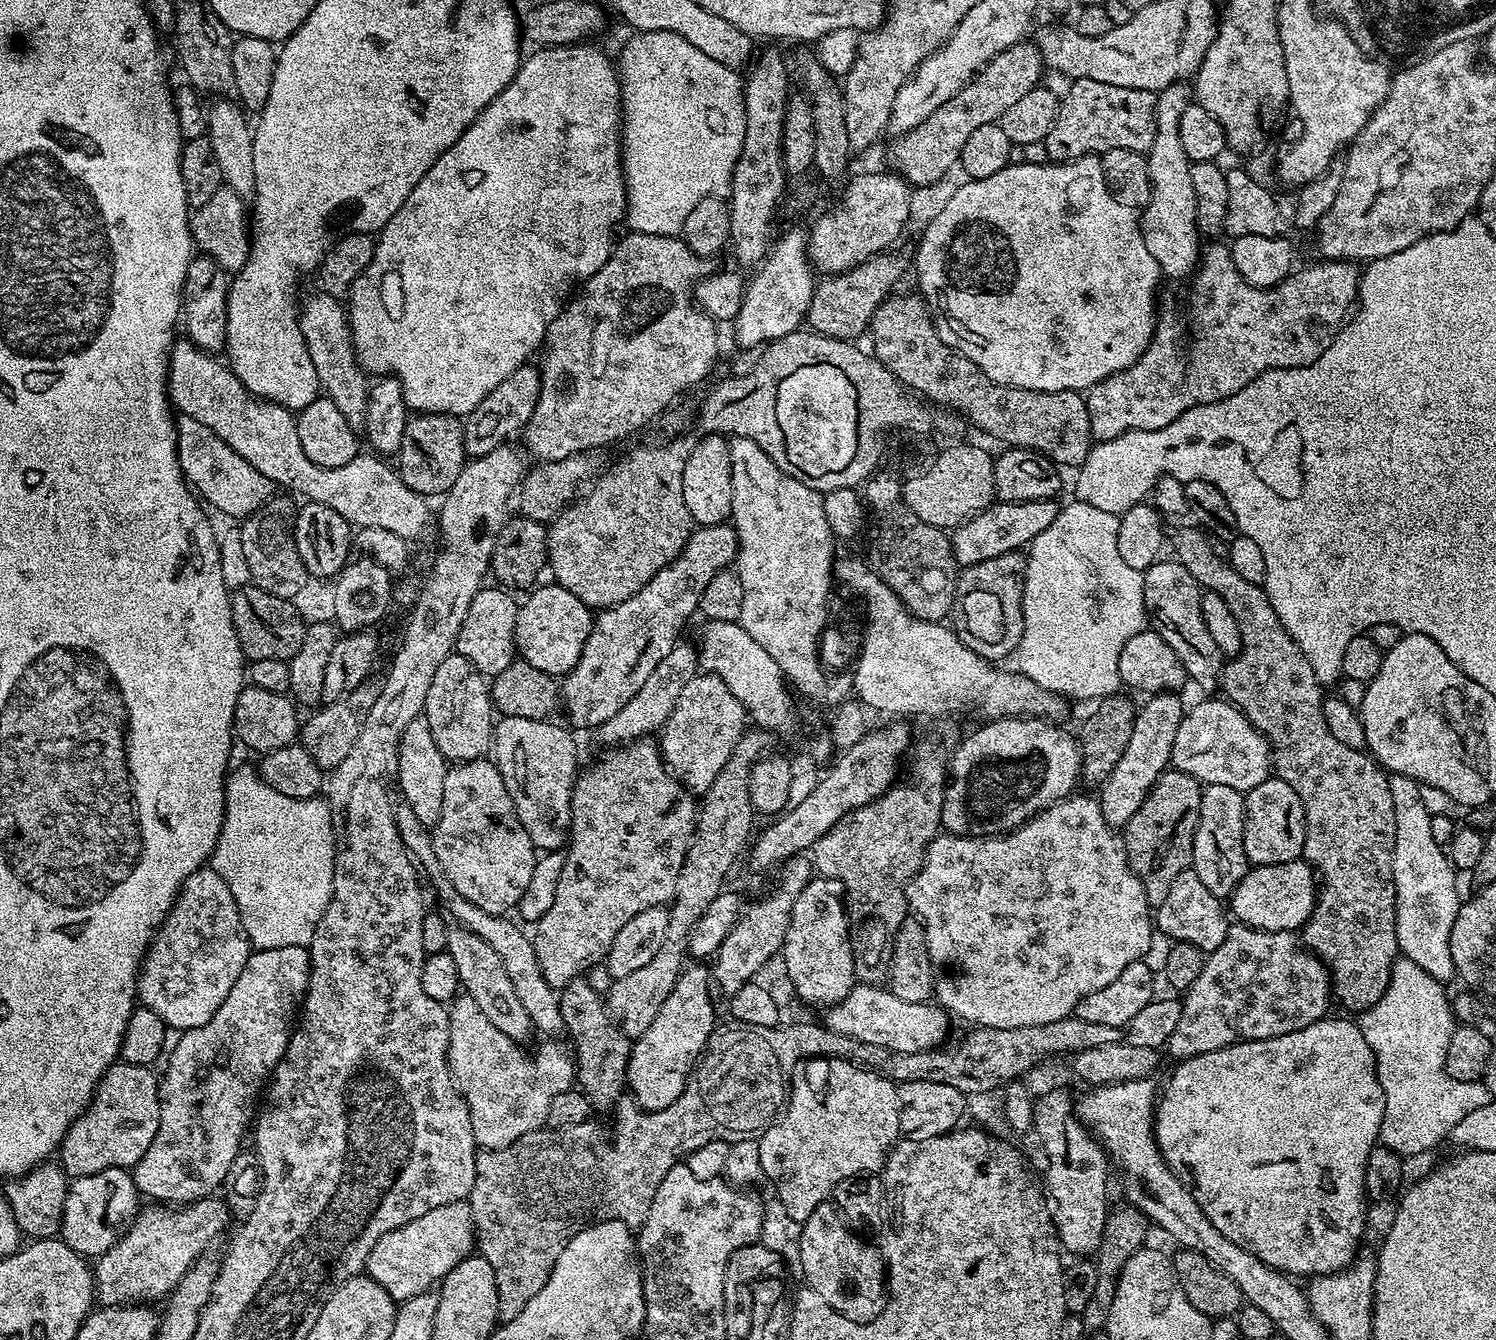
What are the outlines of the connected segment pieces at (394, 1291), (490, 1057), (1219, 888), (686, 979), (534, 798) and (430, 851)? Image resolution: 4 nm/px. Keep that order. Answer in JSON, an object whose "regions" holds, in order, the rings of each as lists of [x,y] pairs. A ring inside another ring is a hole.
{"regions":[[[[459,1200],[446,1206],[438,1206],[430,1210],[430,1214],[422,1214],[422,1218],[414,1218],[414,1222],[406,1222],[406,1226],[390,1230],[390,1234],[382,1234],[382,1238],[374,1242],[374,1250],[370,1250],[366,1274],[374,1282],[378,1282],[378,1286],[382,1286],[382,1290],[386,1290],[392,1300],[403,1302],[429,1291],[437,1282],[443,1281],[444,1276],[450,1274],[454,1266],[458,1266],[458,1262],[473,1255],[473,1252],[472,1205],[468,1200]]],[[[460,994],[451,1001],[448,1008],[448,1073],[470,1110],[472,1133],[481,1149],[505,1148],[518,1142],[522,1134],[530,1134],[545,1127],[550,1114],[550,1102],[554,1102],[560,1092],[573,1091],[576,1066],[569,1053],[567,1056],[562,1049],[556,1048],[552,1056],[532,1057],[524,1056],[520,1048],[523,1047],[517,1041],[506,1038],[506,1034],[496,1029],[486,1019],[486,1014],[474,1006],[474,998]]],[[[1217,784],[1203,785],[1200,793],[1200,817],[1192,836],[1190,868],[1202,878],[1202,886],[1210,894],[1221,898],[1231,897],[1250,867],[1244,849],[1244,798],[1245,793],[1234,790],[1234,786]]],[[[685,967],[674,982],[674,990],[666,994],[666,1002],[662,1002],[654,1022],[650,1022],[642,1035],[635,1037],[628,1063],[627,1087],[631,1099],[643,1111],[662,1110],[673,1104],[684,1092],[688,1077],[707,1048],[708,1039],[714,1031],[712,1023],[716,1020],[716,1008],[712,1005],[712,992],[714,996],[707,967]]],[[[500,716],[490,745],[491,751],[496,751],[494,763],[512,799],[512,810],[541,853],[563,849],[570,839],[572,786],[578,775],[573,733],[563,723],[552,723],[551,719]]],[[[400,804],[395,807],[396,824],[399,830],[399,837],[402,838],[403,846],[407,849],[417,867],[428,876],[436,890],[437,896],[448,910],[447,915],[455,919],[457,925],[470,930],[478,935],[484,942],[489,943],[498,956],[502,958],[503,965],[510,977],[510,982],[517,991],[518,998],[521,999],[522,1006],[526,1009],[526,1014],[530,1015],[533,1027],[546,1034],[561,1033],[564,1023],[561,1018],[560,1002],[555,989],[553,989],[543,978],[541,968],[538,966],[537,954],[528,934],[524,934],[509,917],[490,915],[489,912],[478,909],[469,899],[463,898],[453,888],[453,884],[445,878],[444,872],[435,857],[431,831],[427,825],[419,822],[414,812],[408,805]]]]}

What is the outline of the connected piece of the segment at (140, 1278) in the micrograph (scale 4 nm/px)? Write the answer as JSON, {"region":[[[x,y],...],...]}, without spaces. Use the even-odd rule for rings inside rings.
{"region":[[[205,1198],[193,1200],[183,1206],[169,1206],[164,1202],[152,1202],[137,1211],[130,1227],[117,1239],[110,1250],[106,1250],[94,1260],[94,1296],[101,1305],[119,1306],[161,1301],[172,1293],[179,1280],[197,1259],[209,1251],[208,1243],[227,1226],[230,1211],[223,1199]]]}

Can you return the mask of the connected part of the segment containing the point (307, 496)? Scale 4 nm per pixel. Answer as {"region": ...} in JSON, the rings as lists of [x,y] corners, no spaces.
{"region":[[[187,338],[177,339],[173,343],[168,353],[168,398],[171,407],[179,415],[194,418],[202,422],[202,426],[210,426],[210,430],[218,434],[218,438],[222,438],[226,446],[242,454],[242,458],[246,458],[246,462],[250,462],[250,466],[254,466],[258,474],[266,474],[266,478],[270,478],[277,489],[288,494],[297,492],[298,495],[304,496],[300,498],[313,504],[330,506],[330,510],[342,514],[342,518],[346,518],[349,524],[357,529],[391,530],[393,534],[398,534],[402,539],[412,542],[415,541],[415,536],[422,535],[431,524],[433,527],[434,512],[433,509],[432,512],[428,509],[429,501],[414,490],[410,490],[402,482],[399,471],[393,465],[391,468],[390,465],[383,464],[380,461],[383,459],[372,454],[367,454],[368,456],[357,454],[353,460],[346,462],[346,466],[333,468],[323,468],[310,462],[310,458],[306,458],[306,450],[302,450],[302,442],[298,442],[293,409],[283,404],[276,404],[272,400],[253,396],[248,387],[232,373],[227,363],[220,361],[219,364],[216,359],[215,355],[203,352]]]}

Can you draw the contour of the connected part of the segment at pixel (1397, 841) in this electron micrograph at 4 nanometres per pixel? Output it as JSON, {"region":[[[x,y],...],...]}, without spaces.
{"region":[[[1402,794],[1394,802],[1394,854],[1392,855],[1392,881],[1396,887],[1396,947],[1404,952],[1409,961],[1420,966],[1420,971],[1428,973],[1433,980],[1448,982],[1456,976],[1456,967],[1450,952],[1450,930],[1454,930],[1454,918],[1462,903],[1462,896],[1456,893],[1457,869],[1449,853],[1438,842],[1434,842],[1434,833],[1430,830],[1433,813],[1428,812],[1420,796],[1407,800]]]}

